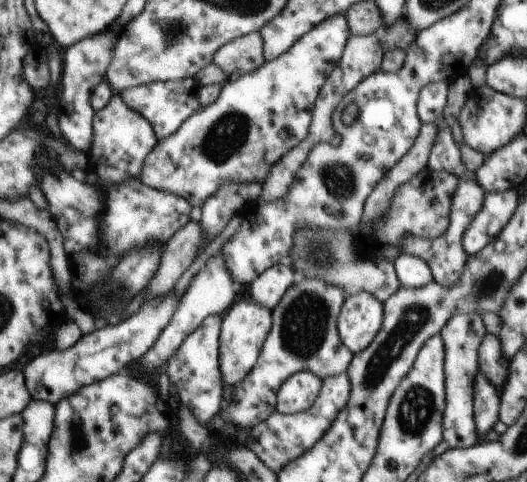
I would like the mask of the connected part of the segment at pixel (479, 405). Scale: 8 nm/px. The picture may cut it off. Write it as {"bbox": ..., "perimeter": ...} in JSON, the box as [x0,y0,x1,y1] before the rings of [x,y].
{"bbox":[474,372,500,444],"perimeter":[[[478,372],[474,377],[474,419],[476,424],[476,444],[484,443],[485,434],[494,429],[499,420],[500,393],[496,387]]]}

